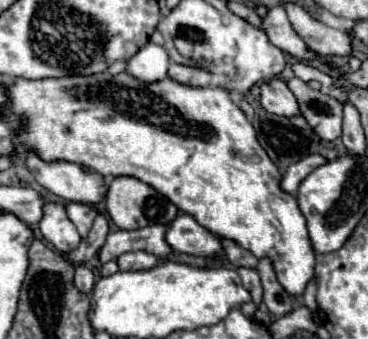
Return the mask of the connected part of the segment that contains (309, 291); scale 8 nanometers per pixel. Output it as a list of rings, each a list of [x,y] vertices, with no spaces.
[[[312,280],[304,292],[304,306],[310,312],[316,312],[316,280]]]

